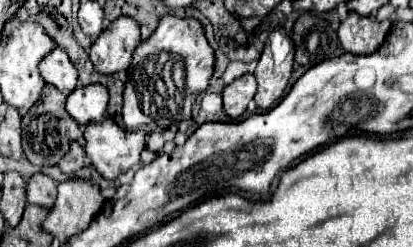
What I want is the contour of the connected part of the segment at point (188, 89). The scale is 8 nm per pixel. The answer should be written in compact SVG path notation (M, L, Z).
M164 16L154 30L154 34L140 42L134 52L132 64L128 68L128 82L124 90L122 120L126 128L136 130L138 126L156 124L156 129L148 136L146 149L160 152L165 143L172 142L172 132L168 126L190 118L190 110L198 94L208 88L214 70L214 50L206 42L204 28L196 18Z

